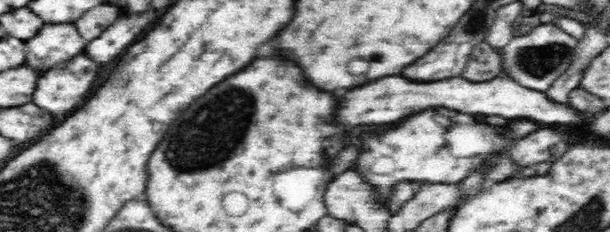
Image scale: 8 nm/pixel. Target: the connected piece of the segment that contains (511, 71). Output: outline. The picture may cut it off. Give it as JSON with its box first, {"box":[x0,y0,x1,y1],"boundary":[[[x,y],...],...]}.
{"box":[500,23,579,92],"boundary":[[[541,23],[531,32],[513,37],[502,48],[500,58],[506,68],[505,76],[511,76],[519,84],[545,92],[573,64],[579,39],[559,28],[555,23]]]}

